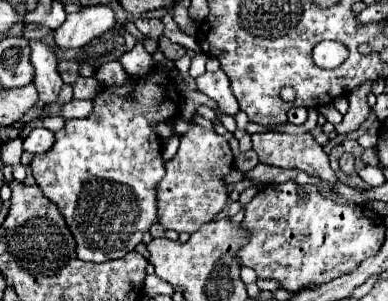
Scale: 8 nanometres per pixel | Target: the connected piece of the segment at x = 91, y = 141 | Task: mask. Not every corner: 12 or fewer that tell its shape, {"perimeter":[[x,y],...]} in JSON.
{"perimeter":[[161,72],[105,86],[33,178],[77,258],[133,252],[157,222]]}

